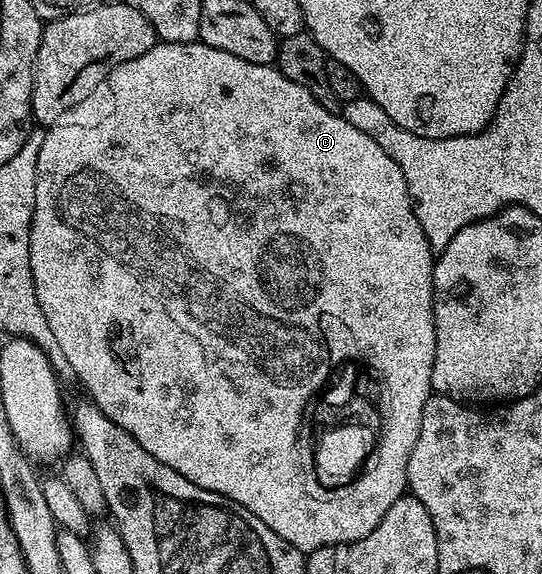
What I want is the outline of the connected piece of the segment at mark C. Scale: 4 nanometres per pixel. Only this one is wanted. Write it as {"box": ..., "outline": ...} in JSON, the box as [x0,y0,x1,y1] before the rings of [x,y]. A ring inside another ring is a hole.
{"box":[30,41,436,552],"outline":[[[159,41],[144,56],[136,56],[136,60],[128,60],[114,69],[114,94],[118,94],[118,114],[106,122],[106,126],[97,129],[81,129],[78,126],[62,126],[62,130],[46,130],[44,144],[40,145],[39,160],[36,161],[36,196],[35,210],[30,226],[30,256],[32,280],[35,282],[36,299],[43,309],[48,328],[52,328],[52,336],[56,336],[56,344],[64,351],[64,360],[72,364],[72,372],[76,372],[80,386],[87,390],[89,397],[102,409],[104,416],[108,416],[118,427],[122,427],[141,444],[146,452],[156,457],[174,471],[179,472],[185,479],[192,480],[198,487],[207,488],[208,492],[216,492],[252,512],[256,520],[264,520],[280,540],[288,540],[297,550],[309,552],[324,550],[335,546],[344,546],[348,542],[355,542],[380,520],[384,520],[384,512],[396,504],[407,493],[406,473],[408,472],[408,456],[412,448],[416,448],[416,436],[420,436],[420,416],[424,412],[424,404],[432,393],[432,368],[436,360],[436,324],[434,323],[434,263],[436,252],[428,244],[428,236],[424,236],[424,228],[420,228],[420,220],[416,220],[414,206],[410,202],[408,184],[404,180],[404,172],[400,172],[400,164],[372,140],[372,136],[364,136],[360,128],[352,128],[348,120],[341,113],[323,106],[318,99],[312,97],[300,84],[292,84],[288,76],[284,76],[273,65],[261,66],[252,64],[248,60],[240,60],[240,56],[232,56],[232,52],[220,52],[216,48],[197,42],[164,42]],[[122,318],[134,327],[138,336],[138,358],[136,364],[128,369],[116,365],[114,358],[110,358],[110,341],[103,343],[101,332],[109,330],[110,319]],[[354,378],[358,378],[358,386],[362,386],[362,394],[374,394],[378,398],[378,410],[382,410],[382,446],[378,446],[378,454],[370,458],[370,466],[366,466],[366,474],[362,474],[362,482],[347,490],[334,490],[334,494],[322,494],[318,490],[318,482],[314,482],[314,470],[310,470],[310,442],[314,442],[314,434],[310,430],[318,430],[318,422],[314,418],[322,418],[326,414],[326,402],[346,402],[346,398],[338,398],[338,386],[342,386],[342,394],[354,386]]]}

